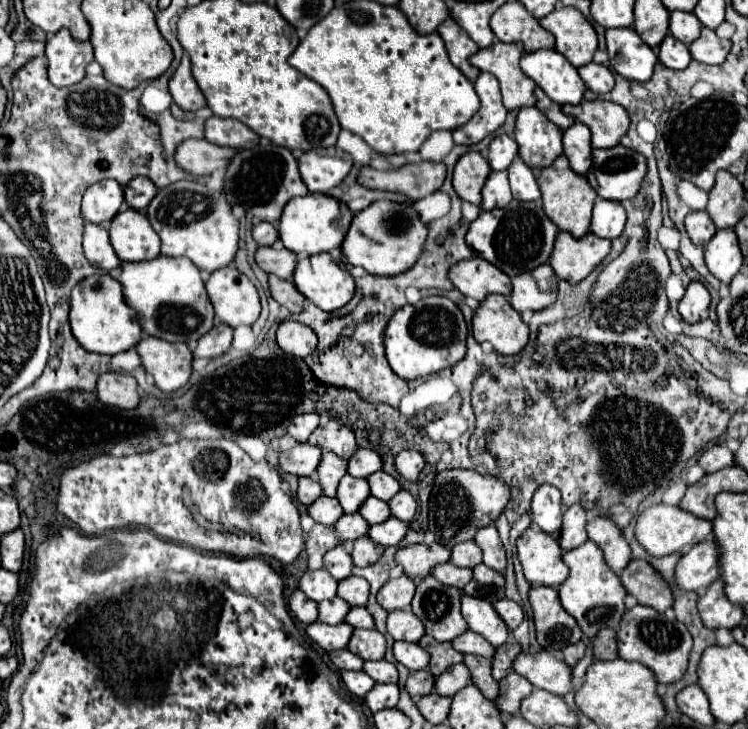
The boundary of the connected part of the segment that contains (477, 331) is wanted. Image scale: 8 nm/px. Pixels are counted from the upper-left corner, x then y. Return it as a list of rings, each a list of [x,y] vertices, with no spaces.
[[[502,295],[486,297],[474,313],[472,333],[478,343],[492,343],[502,355],[516,355],[528,343],[528,325]]]

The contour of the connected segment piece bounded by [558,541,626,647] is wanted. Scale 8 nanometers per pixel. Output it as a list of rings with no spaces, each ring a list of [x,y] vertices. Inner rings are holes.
[[[586,541],[584,545],[572,551],[566,551],[562,555],[562,561],[568,565],[570,573],[566,581],[558,587],[560,603],[566,609],[566,613],[570,613],[578,621],[580,629],[584,631],[584,641],[590,647],[590,637],[594,637],[598,629],[618,627],[618,621],[622,619],[622,613],[624,613],[626,589],[622,589],[618,575],[606,569],[606,563],[602,561],[602,553],[598,553],[598,547],[592,541]]]

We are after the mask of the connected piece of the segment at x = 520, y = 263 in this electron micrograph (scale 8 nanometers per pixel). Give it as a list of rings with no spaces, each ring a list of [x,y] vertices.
[[[512,201],[506,209],[482,211],[476,221],[470,223],[466,243],[486,261],[496,265],[498,269],[506,271],[510,277],[518,273],[536,269],[538,265],[546,263],[554,249],[558,227],[546,217],[540,201]]]

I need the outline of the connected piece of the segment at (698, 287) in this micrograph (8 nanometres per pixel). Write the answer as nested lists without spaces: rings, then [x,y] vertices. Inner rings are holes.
[[[692,281],[686,289],[686,295],[682,297],[680,305],[678,305],[678,311],[682,315],[682,319],[686,323],[698,323],[700,321],[700,313],[704,309],[708,309],[710,305],[710,293],[708,289],[700,283],[700,281]]]

